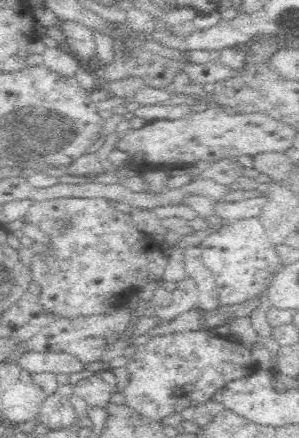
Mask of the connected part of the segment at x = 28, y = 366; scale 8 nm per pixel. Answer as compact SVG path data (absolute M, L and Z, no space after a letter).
M30 351L25 352L18 359L22 369L30 373L78 373L88 367L86 363L78 361L73 355L58 351L58 353L46 353Z

